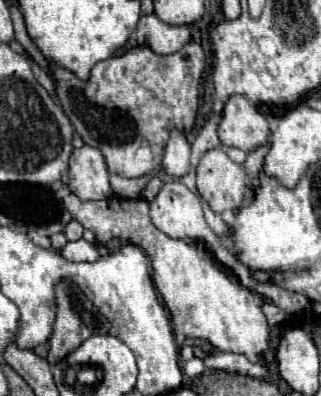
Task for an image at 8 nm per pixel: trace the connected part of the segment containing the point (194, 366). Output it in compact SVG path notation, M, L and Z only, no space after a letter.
M192 358L192 360L184 362L182 368L184 368L184 372L186 372L188 376L198 376L198 374L204 372L204 362L202 362L200 358Z

